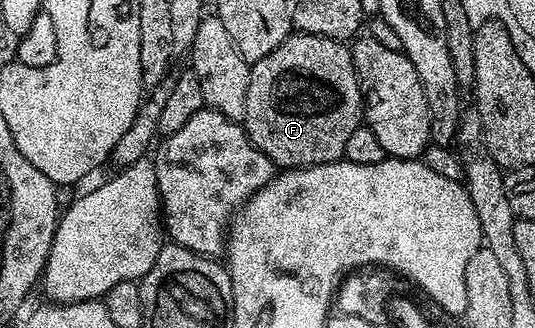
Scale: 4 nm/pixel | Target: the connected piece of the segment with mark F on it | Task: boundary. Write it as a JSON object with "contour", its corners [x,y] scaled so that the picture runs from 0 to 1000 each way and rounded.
{"contour":[[[546,101],[521,143],[508,149],[501,174],[479,186],[467,207],[456,384],[479,454],[499,473],[514,512],[630,497],[643,476],[643,439],[650,433],[658,393],[671,387],[679,363],[662,162],[641,122]]]}

